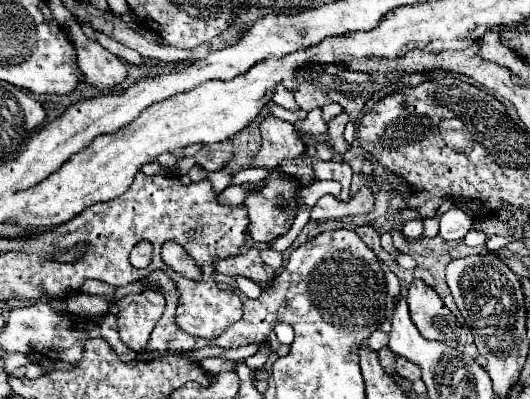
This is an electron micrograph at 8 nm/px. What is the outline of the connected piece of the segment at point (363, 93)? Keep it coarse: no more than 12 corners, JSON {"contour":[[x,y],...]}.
{"contour":[[313,64],[297,72],[303,110],[339,102],[359,116],[379,94],[373,78]]}

